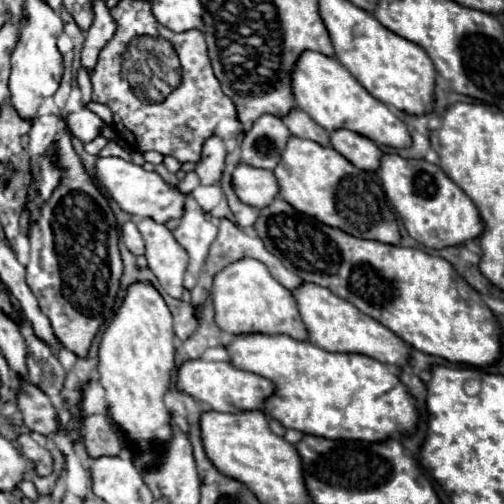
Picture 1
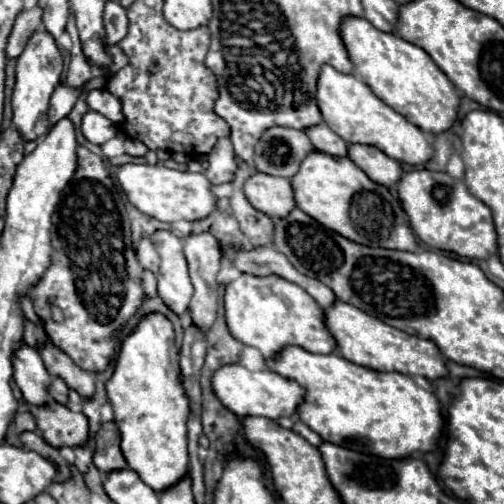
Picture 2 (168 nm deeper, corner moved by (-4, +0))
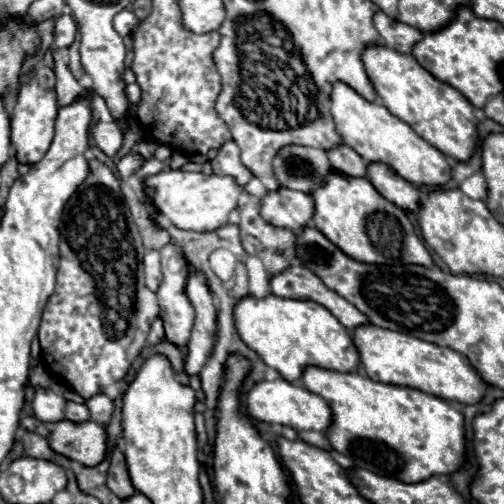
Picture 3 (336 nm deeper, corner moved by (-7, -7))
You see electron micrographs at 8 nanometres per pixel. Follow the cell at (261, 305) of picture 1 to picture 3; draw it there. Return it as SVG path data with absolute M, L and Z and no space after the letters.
M268 294L266 298L244 296L234 306L234 322L240 338L264 362L264 377L268 381L284 378L296 382L306 366L320 366L338 372L352 372L360 368L358 350L354 348L350 330L346 330L328 308L312 300L294 300Z

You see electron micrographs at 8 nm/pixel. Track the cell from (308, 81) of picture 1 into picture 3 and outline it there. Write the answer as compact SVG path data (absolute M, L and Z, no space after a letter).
M336 82L330 94L332 118L336 124L336 132L342 142L356 150L366 162L384 162L392 166L404 180L416 186L442 186L450 178L450 164L440 150L422 140L406 122L390 114L386 106L380 102L368 102L356 90L352 90L344 82Z

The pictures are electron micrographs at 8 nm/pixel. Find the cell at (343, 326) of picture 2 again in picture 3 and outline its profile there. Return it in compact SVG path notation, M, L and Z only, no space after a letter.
M374 324L356 326L352 332L352 340L354 346L358 348L360 366L364 374L376 382L418 388L426 394L434 394L438 398L458 404L474 404L484 396L486 390L484 380L460 352L418 340L404 332L386 330Z

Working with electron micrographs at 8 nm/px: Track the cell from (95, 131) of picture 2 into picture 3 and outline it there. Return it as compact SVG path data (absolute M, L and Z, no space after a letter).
M96 122L92 128L92 138L96 146L108 156L114 156L122 146L122 130L116 122L110 122L110 124Z

